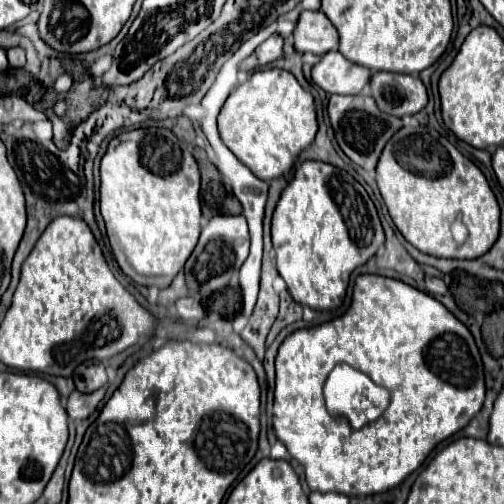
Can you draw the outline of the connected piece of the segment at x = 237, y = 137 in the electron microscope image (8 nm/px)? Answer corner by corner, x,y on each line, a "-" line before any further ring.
258,70
232,90
218,116
218,128
224,144
252,170
254,176
272,180
290,172
294,158
314,140
318,132
314,96
286,70

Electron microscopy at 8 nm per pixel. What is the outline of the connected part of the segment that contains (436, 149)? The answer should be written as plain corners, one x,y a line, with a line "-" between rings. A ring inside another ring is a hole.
404,126
402,130
398,130
380,156
376,168
376,182
396,228
414,248
418,248
424,254
438,258
474,260
484,256
500,236
500,206
494,192
488,186
486,176
472,160
462,156
456,150
456,146
452,146
448,138
438,134
434,128
-
458,218
462,218
468,228
468,240
462,244
458,244
450,232
450,224

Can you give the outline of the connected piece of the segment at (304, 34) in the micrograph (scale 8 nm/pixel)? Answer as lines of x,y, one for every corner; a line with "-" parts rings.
302,12
294,30
294,46
298,52
324,56
338,48
338,30
330,24
324,12

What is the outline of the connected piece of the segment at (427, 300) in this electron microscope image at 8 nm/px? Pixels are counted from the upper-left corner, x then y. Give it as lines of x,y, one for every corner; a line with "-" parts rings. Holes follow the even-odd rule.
362,274
356,278
352,304
342,318
296,330
282,342
276,356
274,430
278,440
286,444
290,456
304,466
310,490
340,492
346,496
380,494
396,488
408,474
422,466
442,440
462,430
480,412
484,396
484,364
472,332
430,294
394,278
-
342,362
368,374
378,386
392,392
384,416
360,430
352,430
344,420
334,420
324,406
324,380

